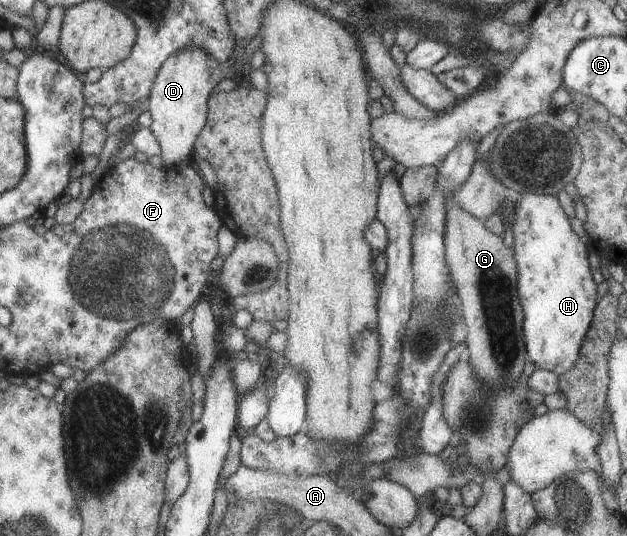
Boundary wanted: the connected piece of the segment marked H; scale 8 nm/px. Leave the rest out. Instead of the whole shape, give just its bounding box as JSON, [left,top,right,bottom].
[510,193,599,378]

